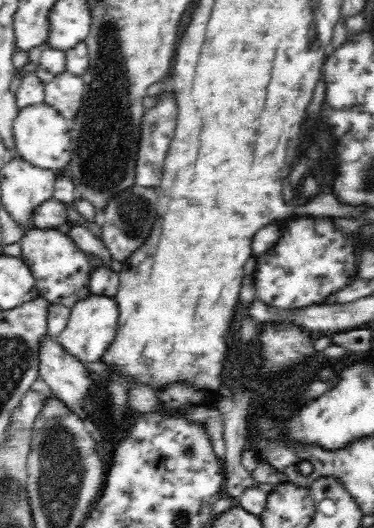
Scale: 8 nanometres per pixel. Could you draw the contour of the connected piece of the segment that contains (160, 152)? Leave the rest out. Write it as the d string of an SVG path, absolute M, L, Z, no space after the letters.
M173 93L159 95L159 103L147 109L141 124L141 143L136 167L136 184L154 188L161 183L164 160L169 150L177 117Z

